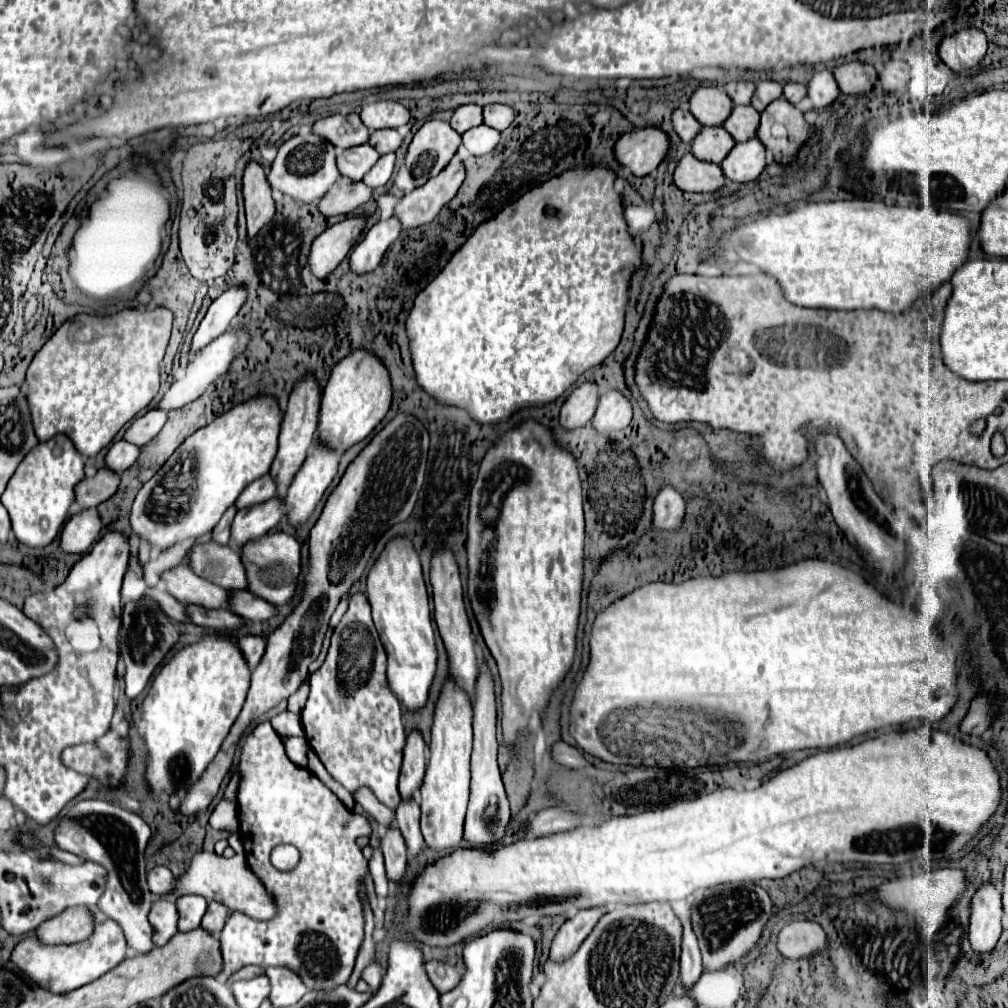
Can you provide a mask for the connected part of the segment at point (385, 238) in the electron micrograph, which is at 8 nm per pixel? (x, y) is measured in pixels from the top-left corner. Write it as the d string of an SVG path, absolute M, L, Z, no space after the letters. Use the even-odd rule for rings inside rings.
M396 215L390 219L378 221L366 235L364 239L352 249L350 255L350 267L354 273L370 273L376 269L382 261L384 251L398 239L402 231L402 223Z

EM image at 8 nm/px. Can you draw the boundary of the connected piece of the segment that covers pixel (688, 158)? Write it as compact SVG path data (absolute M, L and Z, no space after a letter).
M692 153L684 155L674 171L674 183L682 191L692 193L714 193L724 187L726 177L722 175L720 165L706 163L696 159Z

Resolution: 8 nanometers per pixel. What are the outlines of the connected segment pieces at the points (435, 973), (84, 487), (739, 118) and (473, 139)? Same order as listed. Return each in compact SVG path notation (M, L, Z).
M428 961L426 973L430 975L430 983L434 983L434 987L440 993L448 993L462 979L462 973L458 973L450 963L444 963L444 961Z
M102 467L98 469L98 473L90 479L82 479L76 487L74 487L74 495L76 495L76 503L82 509L90 509L90 507L98 507L100 503L104 503L106 499L110 499L116 489L120 485L120 477L116 473L112 473L110 469Z
M736 105L734 111L732 111L732 115L726 119L724 129L726 129L738 143L744 143L746 139L756 137L758 123L760 123L760 113L758 113L754 107Z
M478 125L462 133L462 145L468 149L470 155L490 153L498 145L498 139L500 139L500 131L494 131L488 125Z

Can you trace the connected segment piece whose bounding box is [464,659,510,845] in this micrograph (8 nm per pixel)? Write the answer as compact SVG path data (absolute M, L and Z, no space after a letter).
M480 661L480 673L478 673L478 685L474 687L474 749L472 749L472 781L470 781L470 803L468 803L468 813L466 813L466 823L464 823L464 839L470 843L496 843L504 837L504 827L510 819L510 809L508 809L508 799L504 793L504 783L500 777L500 769L496 763L496 695L494 695L494 677L484 663Z

